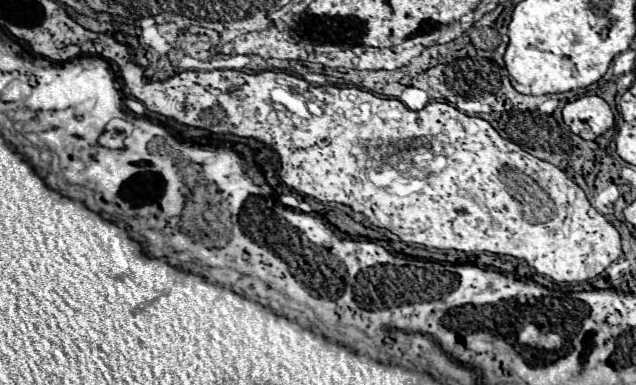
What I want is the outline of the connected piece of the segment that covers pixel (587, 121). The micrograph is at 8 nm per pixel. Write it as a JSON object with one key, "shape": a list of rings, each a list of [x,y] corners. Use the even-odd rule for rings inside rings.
{"shape":[[[581,95],[563,107],[563,121],[583,139],[597,139],[613,125],[613,111],[597,95]]]}

